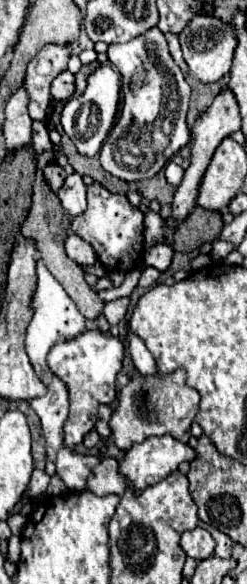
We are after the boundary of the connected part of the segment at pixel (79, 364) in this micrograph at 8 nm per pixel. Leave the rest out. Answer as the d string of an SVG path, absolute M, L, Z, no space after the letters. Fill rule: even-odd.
M88 330L74 340L66 340L56 344L48 354L48 368L54 376L58 376L70 392L70 414L64 424L64 446L74 450L82 444L84 436L96 424L96 408L98 404L112 404L116 400L116 374L122 368L124 344L98 330Z

